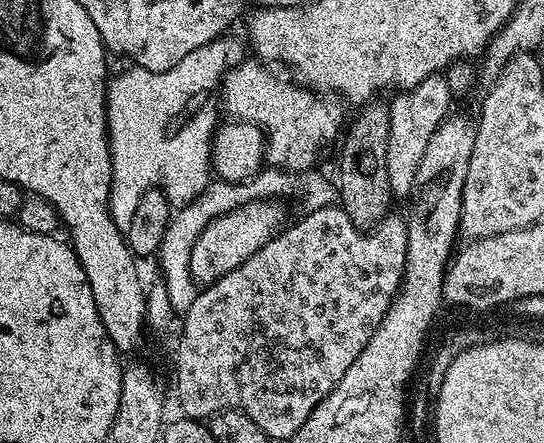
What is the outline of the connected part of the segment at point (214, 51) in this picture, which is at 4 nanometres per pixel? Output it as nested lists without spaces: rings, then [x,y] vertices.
[[[219,38],[192,50],[192,54],[184,54],[184,58],[180,58],[180,62],[172,66],[172,70],[153,72],[130,66],[127,67],[127,72],[120,73],[115,80],[113,77],[107,83],[106,133],[110,135],[112,158],[109,206],[112,222],[116,222],[118,228],[124,230],[132,226],[132,217],[144,190],[164,186],[171,205],[181,206],[204,194],[206,187],[211,184],[210,146],[216,129],[214,119],[219,112],[216,107],[216,93],[232,65],[239,59],[237,56],[238,52],[230,38]]]

